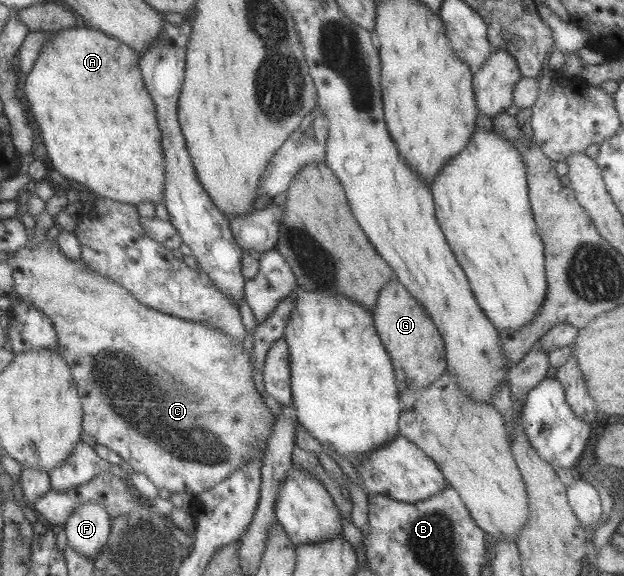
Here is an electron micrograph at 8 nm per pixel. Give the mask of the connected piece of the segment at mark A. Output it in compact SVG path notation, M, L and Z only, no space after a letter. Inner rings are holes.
M77 25L68 29L60 29L49 35L46 44L43 45L40 54L33 67L26 75L22 77L20 87L24 93L24 99L28 103L27 111L32 115L36 127L40 129L40 137L46 149L46 155L50 159L50 165L62 177L79 188L86 189L91 198L106 198L118 203L138 205L140 202L150 201L152 204L163 201L164 195L164 155L162 155L162 138L159 128L156 124L156 109L154 103L145 88L142 81L142 75L139 70L139 57L125 43L116 38L107 37L104 33L96 29L87 28L84 25Z

